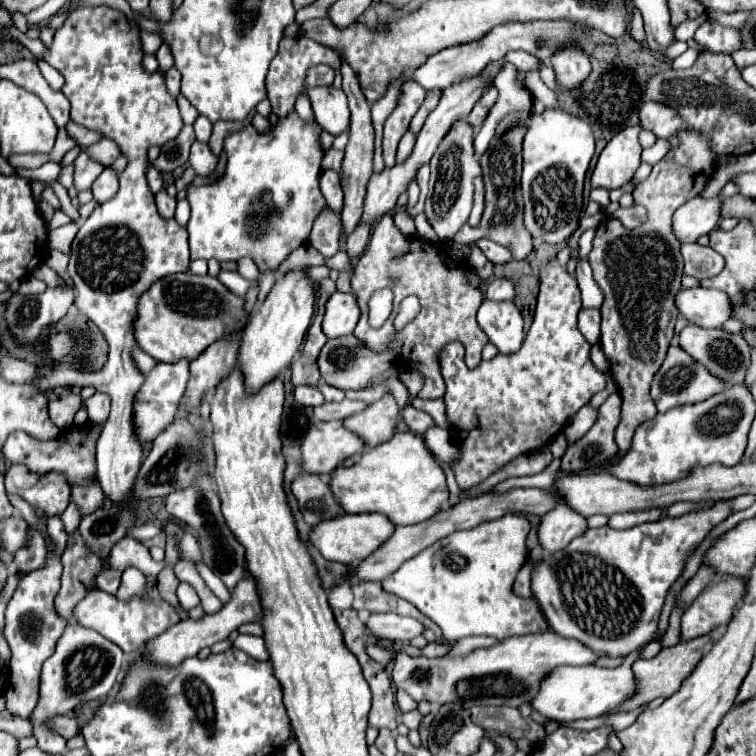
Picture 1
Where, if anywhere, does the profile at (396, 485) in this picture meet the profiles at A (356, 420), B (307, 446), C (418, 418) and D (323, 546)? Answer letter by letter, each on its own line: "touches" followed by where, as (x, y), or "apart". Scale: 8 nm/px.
A: touches (383, 441)
B: touches (334, 470)
C: touches (415, 433)
D: touches (372, 512)

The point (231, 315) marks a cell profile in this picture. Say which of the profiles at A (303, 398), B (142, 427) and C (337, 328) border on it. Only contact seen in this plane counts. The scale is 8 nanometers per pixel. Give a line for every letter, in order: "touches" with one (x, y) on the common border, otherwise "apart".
A: apart
B: touches (174, 363)
C: apart

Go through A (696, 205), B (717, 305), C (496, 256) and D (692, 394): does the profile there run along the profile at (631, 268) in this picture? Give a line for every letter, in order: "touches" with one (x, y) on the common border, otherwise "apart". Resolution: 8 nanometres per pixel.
A: touches (672, 216)
B: touches (675, 303)
C: apart
D: touches (654, 376)

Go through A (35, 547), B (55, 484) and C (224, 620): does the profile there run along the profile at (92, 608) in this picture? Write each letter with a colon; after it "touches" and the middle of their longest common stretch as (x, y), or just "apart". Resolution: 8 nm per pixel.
A: apart
B: apart
C: touches (161, 633)

